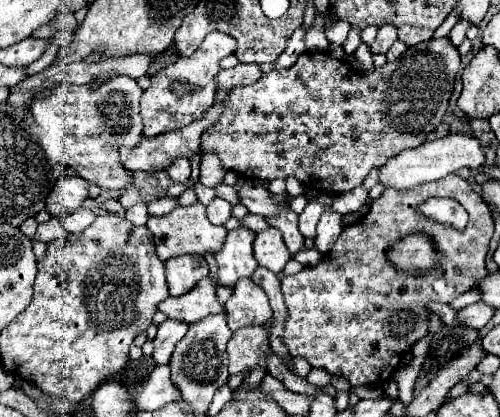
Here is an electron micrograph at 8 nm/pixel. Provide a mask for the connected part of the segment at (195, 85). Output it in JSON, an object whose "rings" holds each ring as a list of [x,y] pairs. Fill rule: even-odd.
{"rings":[[[211,32],[199,50],[189,58],[179,58],[175,64],[163,68],[161,72],[151,76],[151,86],[143,92],[141,98],[141,118],[143,118],[143,134],[145,136],[157,136],[169,130],[183,128],[191,122],[201,120],[211,104],[215,102],[215,74],[219,72],[219,60],[235,52],[235,40],[221,32]],[[173,82],[181,82],[183,96],[177,96],[171,90]]]}

